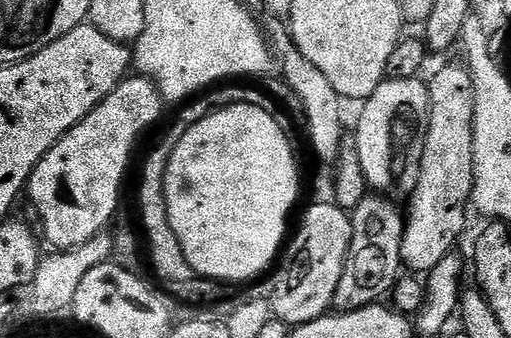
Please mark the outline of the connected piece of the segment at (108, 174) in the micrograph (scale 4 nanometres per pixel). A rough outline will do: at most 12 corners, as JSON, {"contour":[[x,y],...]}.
{"contour":[[131,74],[30,175],[41,238],[111,226],[134,142],[161,117]]}

